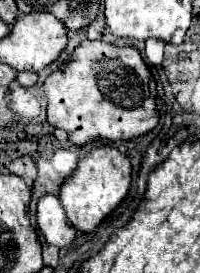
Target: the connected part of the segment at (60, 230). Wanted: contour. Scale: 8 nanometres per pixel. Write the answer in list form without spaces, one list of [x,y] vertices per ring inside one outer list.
[[[44,194],[38,200],[36,220],[38,220],[38,228],[48,244],[66,248],[76,238],[76,228],[70,226],[66,212],[60,204],[60,198],[56,194]]]

